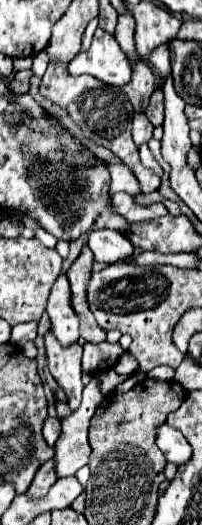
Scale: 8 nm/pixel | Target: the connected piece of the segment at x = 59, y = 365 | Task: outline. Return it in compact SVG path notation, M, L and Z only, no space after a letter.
M46 332L44 344L46 344L46 356L48 356L48 370L58 382L58 386L64 390L70 410L76 410L82 402L82 390L84 390L82 366L80 366L82 346L74 344L64 348L60 346L60 342L54 340L52 332Z

